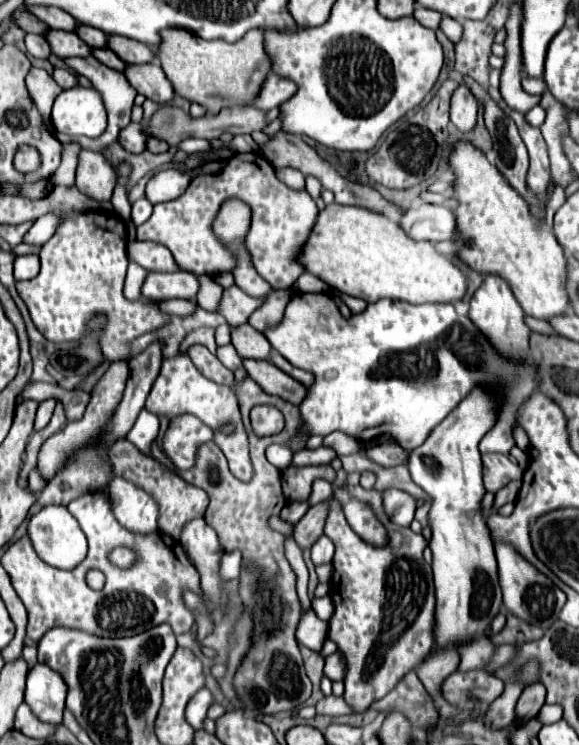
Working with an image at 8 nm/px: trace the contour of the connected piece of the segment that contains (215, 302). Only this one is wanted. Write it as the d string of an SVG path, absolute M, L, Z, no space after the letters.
M198 277L200 279L200 291L198 291L198 305L206 311L218 311L220 299L222 299L222 287L214 283L210 277Z

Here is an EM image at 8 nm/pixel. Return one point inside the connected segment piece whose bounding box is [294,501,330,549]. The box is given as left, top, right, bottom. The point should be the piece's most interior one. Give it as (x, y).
(311, 526)

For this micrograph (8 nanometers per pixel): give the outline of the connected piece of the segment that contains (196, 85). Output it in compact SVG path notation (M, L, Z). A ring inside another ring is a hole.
M168 29L164 45L158 47L160 65L170 77L176 93L216 115L230 105L242 105L242 93L260 93L266 77L272 73L272 61L264 47L264 29L248 31L240 41L206 41L186 29Z

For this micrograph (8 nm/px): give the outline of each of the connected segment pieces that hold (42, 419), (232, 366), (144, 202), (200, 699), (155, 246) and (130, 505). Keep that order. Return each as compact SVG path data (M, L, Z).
M46 399L44 403L40 403L40 407L38 407L38 415L36 415L36 423L34 423L36 431L40 431L40 427L44 427L44 425L50 421L52 411L54 411L54 405L56 405L54 399Z
M224 345L224 347L218 347L218 353L216 357L230 369L230 371L236 371L242 367L242 357L238 355L238 351L234 349L234 345Z
M138 199L132 205L132 221L136 225L142 225L146 219L150 219L150 215L152 215L152 203L148 199Z
M200 689L186 707L186 721L194 729L204 729L204 717L208 717L208 709L214 703L214 697L208 689Z
M134 241L128 245L128 251L132 253L132 259L140 261L146 269L156 269L156 271L178 271L176 263L172 261L172 253L162 243L154 241Z
M112 477L109 485L112 511L118 523L138 535L150 535L158 529L158 503L138 485L122 477Z

